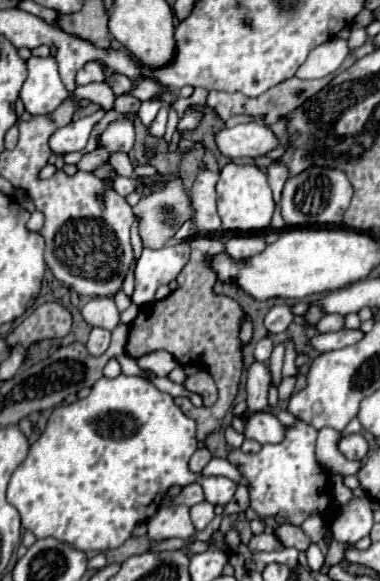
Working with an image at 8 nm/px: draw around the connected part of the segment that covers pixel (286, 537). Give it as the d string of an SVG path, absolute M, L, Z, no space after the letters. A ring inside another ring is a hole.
M277 524L275 536L283 542L283 546L297 548L299 552L307 552L307 548L311 546L311 538L299 526L293 524Z

